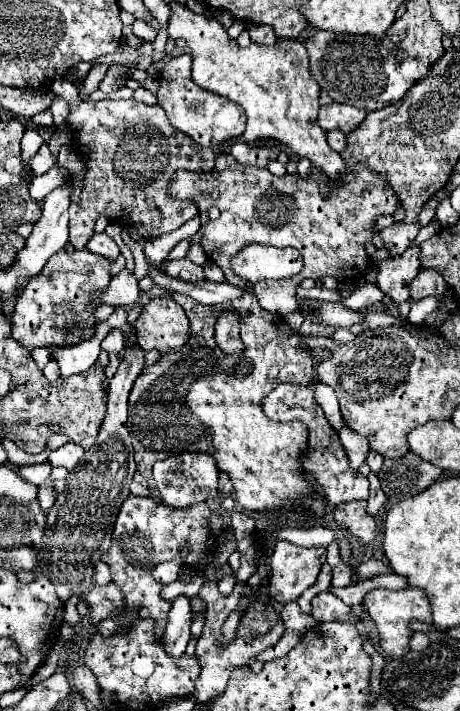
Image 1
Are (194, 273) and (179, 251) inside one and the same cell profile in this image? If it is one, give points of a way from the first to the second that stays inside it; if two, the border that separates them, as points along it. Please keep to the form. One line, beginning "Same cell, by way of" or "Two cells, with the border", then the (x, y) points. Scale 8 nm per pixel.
Two cells, with the border (166, 273), (166, 265), (168, 265), (170, 261), (186, 257)

